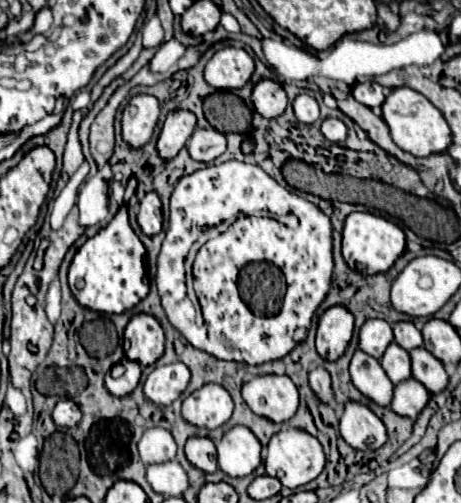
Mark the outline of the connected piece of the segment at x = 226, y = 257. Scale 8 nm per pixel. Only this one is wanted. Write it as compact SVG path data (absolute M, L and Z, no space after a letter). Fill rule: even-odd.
M227 161L221 165L199 169L187 177L181 177L171 195L169 231L157 257L155 281L157 281L161 305L165 309L169 323L193 347L203 349L217 359L245 361L249 365L261 365L267 361L281 359L295 345L299 345L299 341L305 339L305 333L311 325L311 317L329 291L331 273L333 273L331 247L333 247L331 219L317 205L281 187L259 165ZM183 211L187 211L187 229L181 231L179 217L183 217ZM205 229L209 229L209 239L201 245L193 261L193 289L197 293L199 307L203 313L203 325L199 327L195 321L195 307L189 301L185 289L185 259L191 247L195 245L195 241L201 237L201 233L205 233Z

